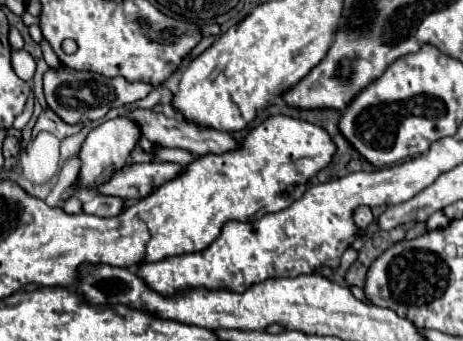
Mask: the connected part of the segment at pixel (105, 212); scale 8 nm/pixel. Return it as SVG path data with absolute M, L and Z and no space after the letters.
M96 194L92 200L84 202L84 212L94 214L94 216L118 216L126 208L124 198L118 196L106 196L106 194Z

